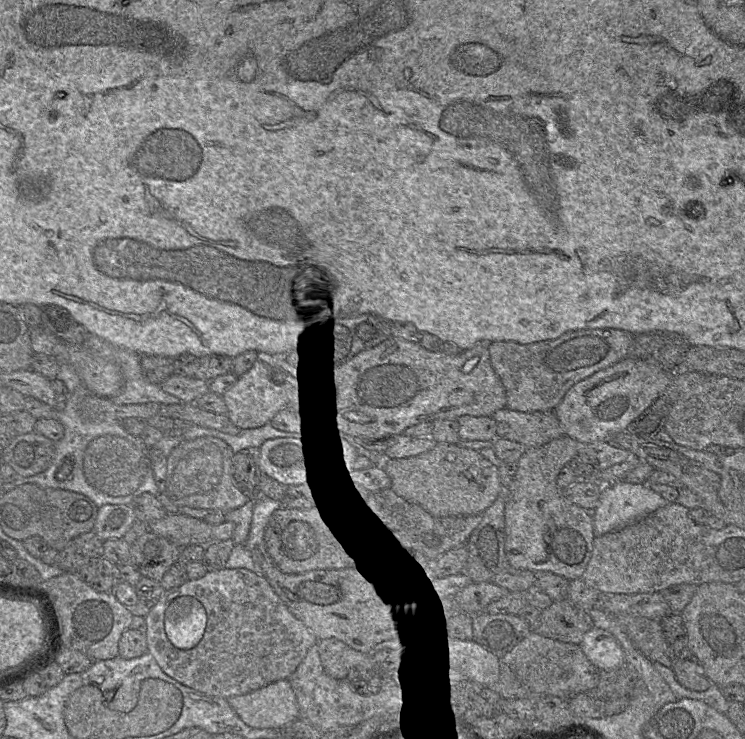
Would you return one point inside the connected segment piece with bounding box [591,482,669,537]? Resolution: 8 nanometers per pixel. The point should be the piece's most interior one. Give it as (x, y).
(621, 504)

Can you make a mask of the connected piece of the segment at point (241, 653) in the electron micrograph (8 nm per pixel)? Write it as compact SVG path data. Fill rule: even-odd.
M246 568L209 571L202 578L165 590L145 620L147 651L168 676L206 695L224 698L288 679L308 650L318 642L304 623L290 612L266 577Z

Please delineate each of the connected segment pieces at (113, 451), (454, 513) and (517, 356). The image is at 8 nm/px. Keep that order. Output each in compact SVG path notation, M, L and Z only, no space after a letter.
M103 435L93 439L87 446L83 471L87 482L97 490L112 496L127 496L133 494L152 469L150 448L142 450L125 438L113 435Z
M436 445L432 450L415 457L384 460L382 468L391 480L392 492L438 518L481 515L502 493L498 468L478 451L458 445Z
M582 329L568 331L556 339L519 344L513 341L495 341L488 345L490 361L506 390L506 408L519 412L553 410L569 389L578 382L629 358L630 346L637 335L618 329Z

